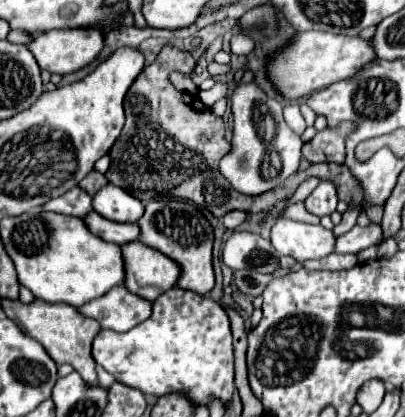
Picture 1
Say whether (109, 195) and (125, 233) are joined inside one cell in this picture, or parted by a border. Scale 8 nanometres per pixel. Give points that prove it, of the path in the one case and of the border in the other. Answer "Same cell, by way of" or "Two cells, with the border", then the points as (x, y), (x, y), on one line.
Two cells, with the border (93, 211), (96, 211), (98, 214), (100, 214), (100, 216), (103, 216), (104, 218), (111, 220), (112, 222), (138, 223)

